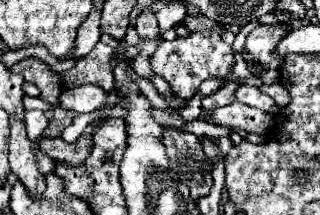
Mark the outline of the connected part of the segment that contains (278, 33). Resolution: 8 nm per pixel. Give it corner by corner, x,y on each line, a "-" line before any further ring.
288,23
258,25
256,29
252,29
246,39
248,61
262,63
266,69
278,69
284,63
284,57
280,57
274,49
290,31
292,25

